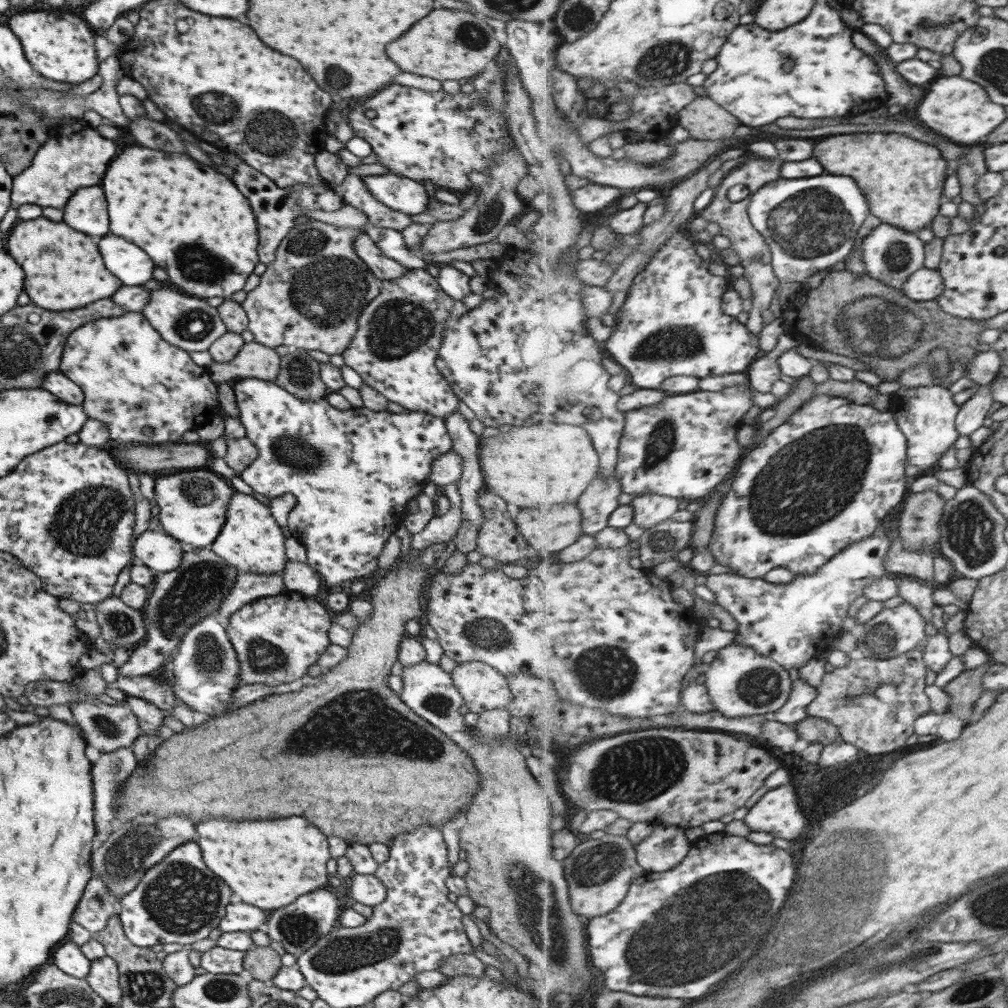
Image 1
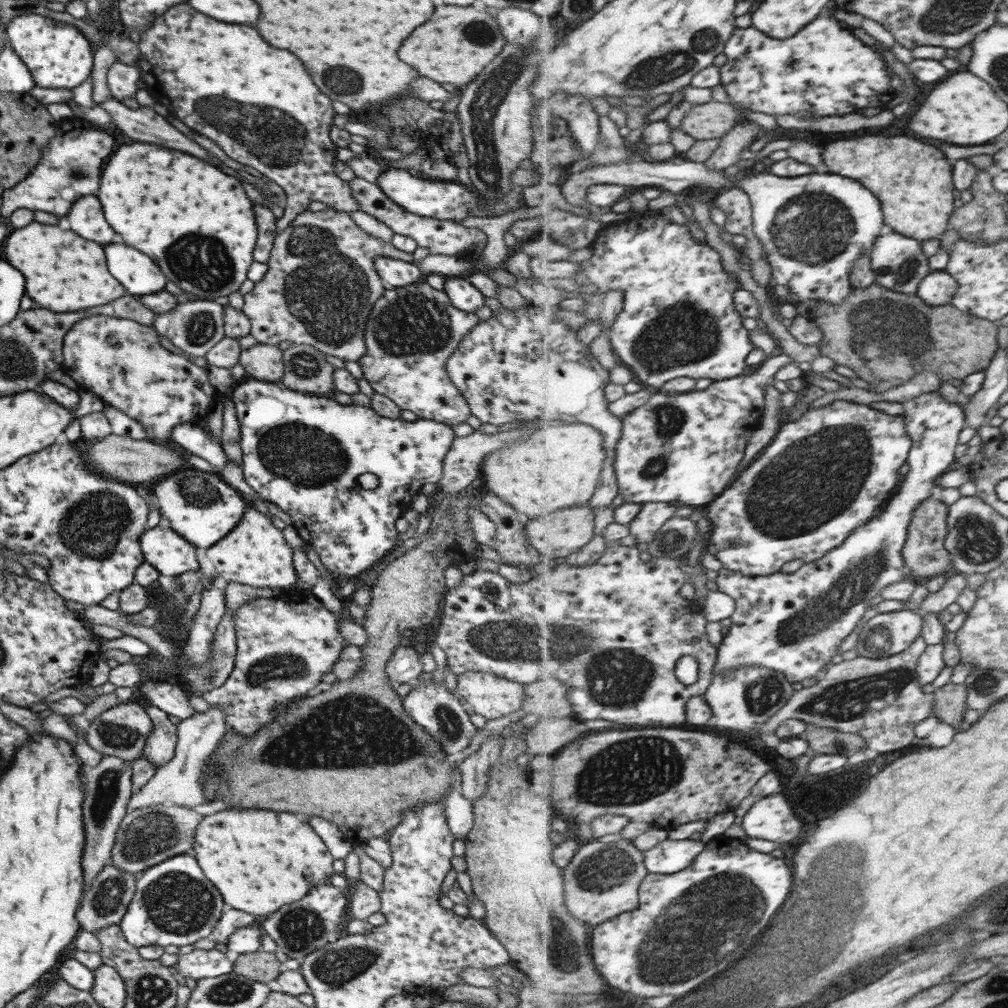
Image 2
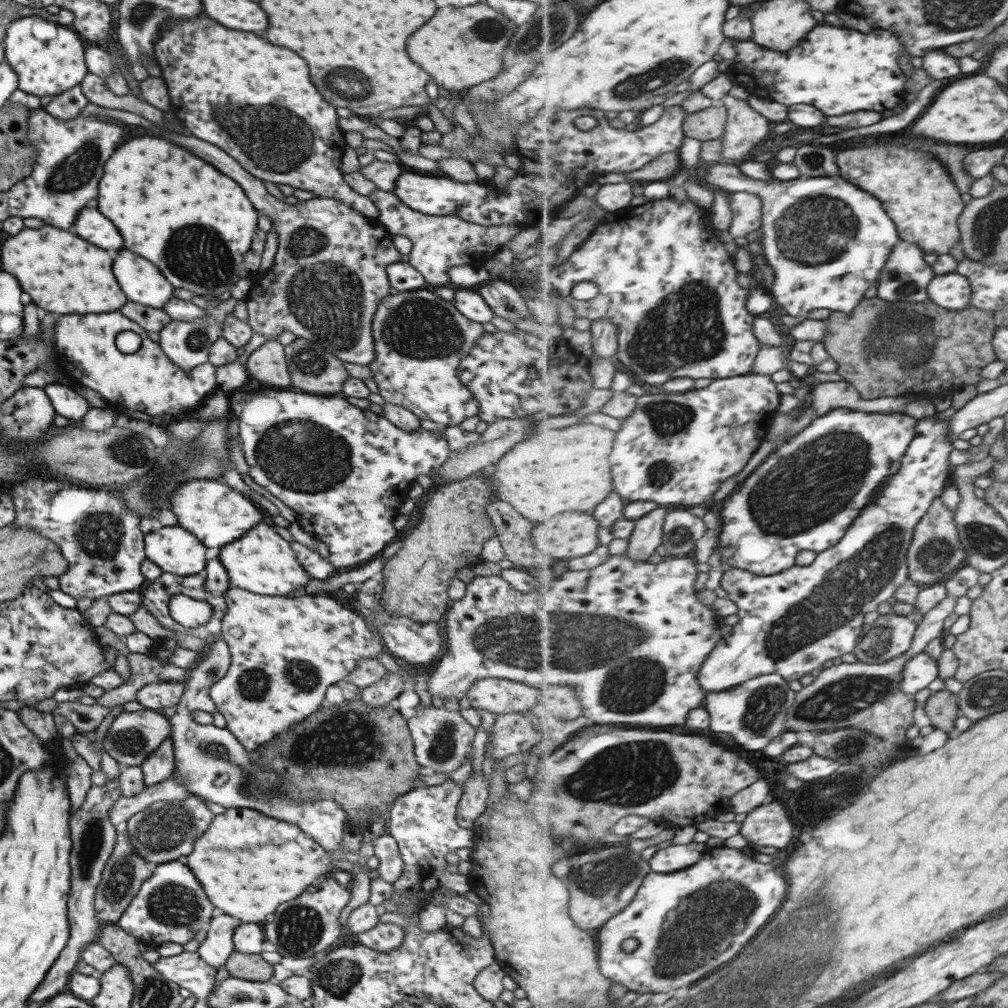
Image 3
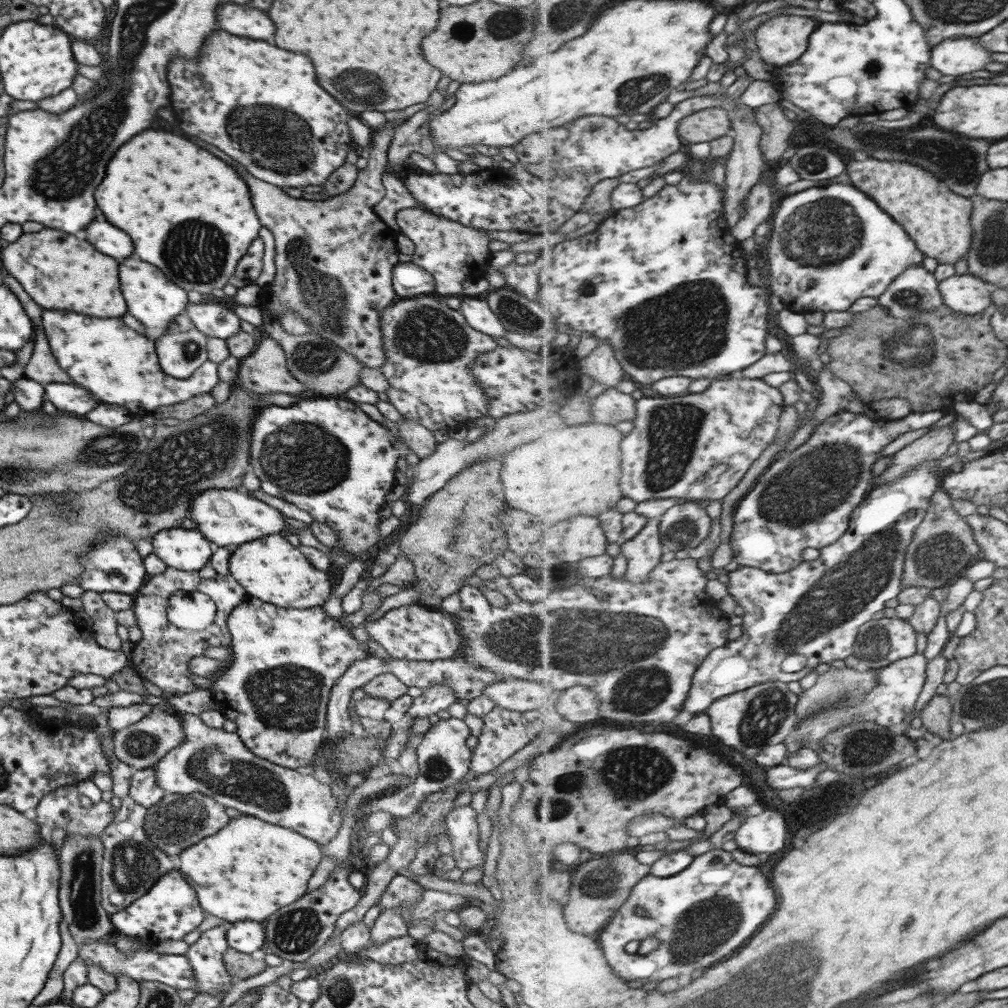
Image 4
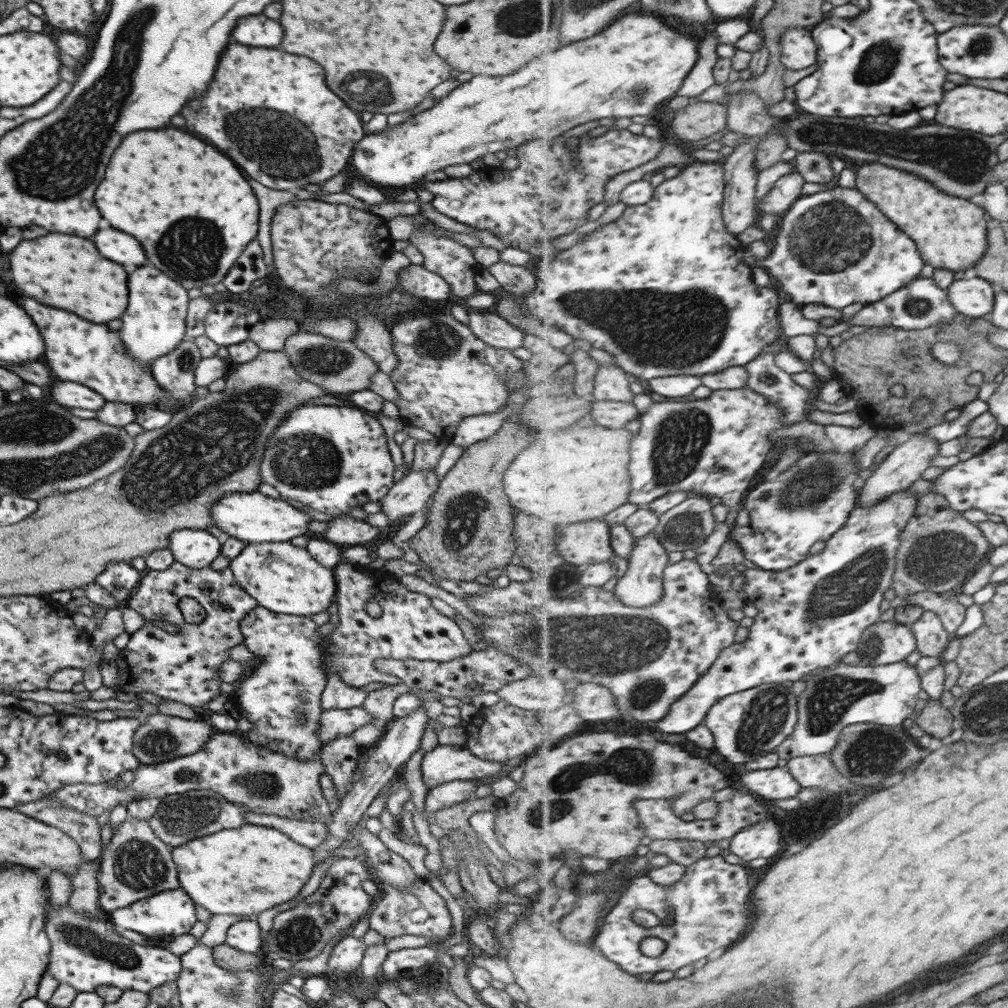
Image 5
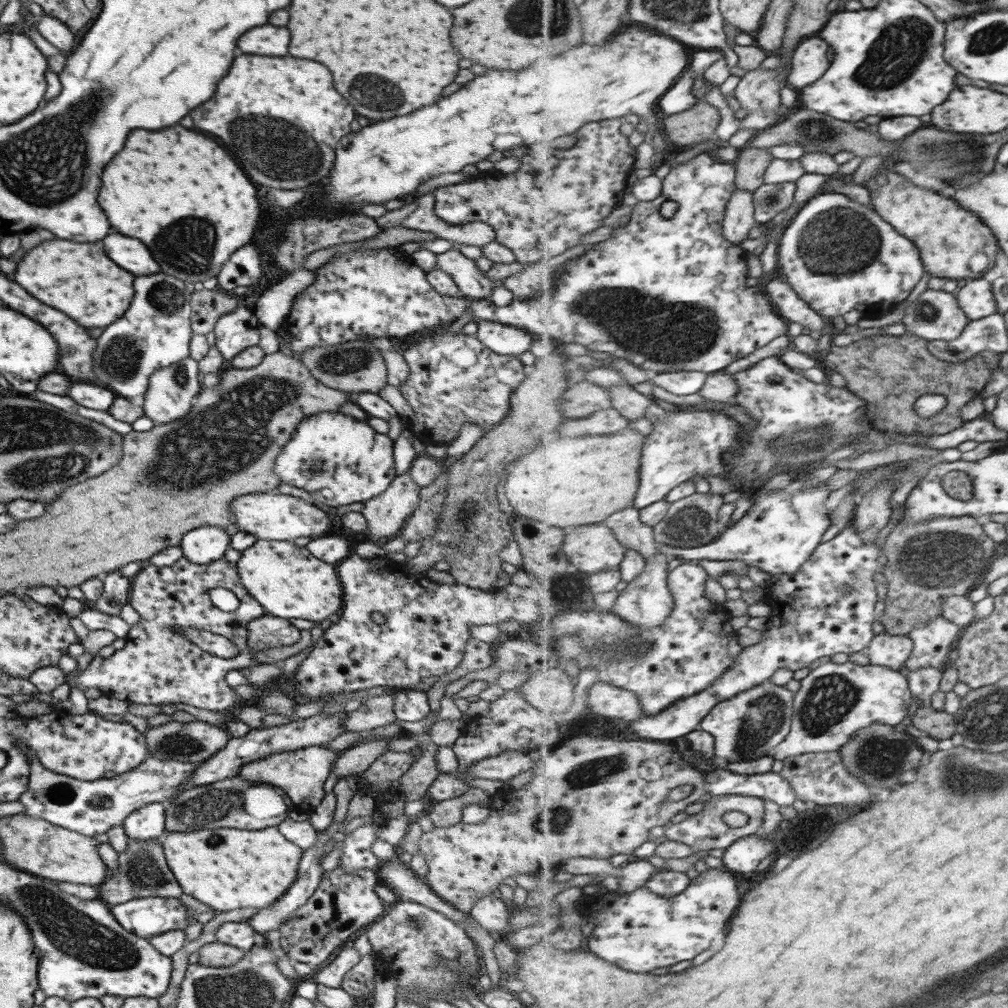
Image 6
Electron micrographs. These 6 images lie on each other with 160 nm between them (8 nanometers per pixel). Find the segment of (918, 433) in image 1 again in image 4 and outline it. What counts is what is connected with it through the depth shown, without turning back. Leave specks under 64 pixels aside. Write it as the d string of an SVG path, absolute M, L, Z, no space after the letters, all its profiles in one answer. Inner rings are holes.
M938 460L924 462L900 479L873 487L868 498L853 511L848 531L835 544L822 548L817 560L805 561L792 571L781 574L743 566L727 573L729 595L745 610L741 625L743 635L711 652L700 669L697 669L684 710L693 716L699 715L700 712L707 712L717 699L723 699L724 696L766 682L795 682L805 678L819 664L831 664L831 660L845 660L855 655L863 624L870 622L875 612L883 611L885 604L891 598L898 598L904 589L906 552L916 530L928 514L932 496L942 488L944 474L936 470L938 464ZM789 656L805 657L805 667L797 672L785 672L783 662Z

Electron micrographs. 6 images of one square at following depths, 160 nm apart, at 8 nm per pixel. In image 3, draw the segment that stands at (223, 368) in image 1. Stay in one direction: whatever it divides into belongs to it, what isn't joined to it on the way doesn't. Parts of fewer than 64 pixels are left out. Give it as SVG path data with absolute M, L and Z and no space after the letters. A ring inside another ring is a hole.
M269 339L253 350L247 357L244 370L257 384L287 386L291 388L289 373L284 359L284 346L275 339Z

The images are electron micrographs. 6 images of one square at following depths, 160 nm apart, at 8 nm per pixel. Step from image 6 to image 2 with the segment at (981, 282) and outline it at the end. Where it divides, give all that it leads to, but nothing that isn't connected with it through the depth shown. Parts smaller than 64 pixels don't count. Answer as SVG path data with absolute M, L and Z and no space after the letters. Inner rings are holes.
M932 271L919 284L916 292L927 304L946 305L952 302L959 288L957 279L946 271Z

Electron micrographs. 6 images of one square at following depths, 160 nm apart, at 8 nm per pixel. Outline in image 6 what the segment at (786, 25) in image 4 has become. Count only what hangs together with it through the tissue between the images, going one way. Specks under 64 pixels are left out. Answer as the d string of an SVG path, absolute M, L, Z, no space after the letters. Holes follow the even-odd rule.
M813 34L796 48L791 58L791 72L787 76L789 87L805 88L823 78L832 65L828 41Z

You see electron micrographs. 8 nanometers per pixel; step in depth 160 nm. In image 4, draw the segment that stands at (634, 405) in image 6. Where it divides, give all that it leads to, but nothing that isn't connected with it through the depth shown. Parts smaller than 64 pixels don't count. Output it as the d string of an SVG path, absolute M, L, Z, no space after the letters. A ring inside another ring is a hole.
M603 338L598 339L598 345L581 360L581 370L583 375L589 375L603 383L607 389L616 386L627 378L627 374L611 343Z

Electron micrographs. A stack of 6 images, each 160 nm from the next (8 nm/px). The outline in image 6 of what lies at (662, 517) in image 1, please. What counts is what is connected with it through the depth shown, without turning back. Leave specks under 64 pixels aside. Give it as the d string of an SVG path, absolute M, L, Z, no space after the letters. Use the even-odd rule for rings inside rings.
M658 552L654 557L646 560L645 570L626 586L625 591L619 592L616 603L612 608L621 620L637 626L637 628L661 628L667 622L675 600L672 589L668 585L667 559L663 553Z

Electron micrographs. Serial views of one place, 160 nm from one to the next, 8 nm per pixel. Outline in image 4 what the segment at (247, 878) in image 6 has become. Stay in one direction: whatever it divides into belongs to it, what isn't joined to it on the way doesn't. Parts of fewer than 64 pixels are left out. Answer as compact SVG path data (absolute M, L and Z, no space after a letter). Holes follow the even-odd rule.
M237 814L217 834L198 840L178 855L177 872L197 894L199 906L226 924L239 920L265 922L277 908L295 902L322 859L321 846L305 836Z

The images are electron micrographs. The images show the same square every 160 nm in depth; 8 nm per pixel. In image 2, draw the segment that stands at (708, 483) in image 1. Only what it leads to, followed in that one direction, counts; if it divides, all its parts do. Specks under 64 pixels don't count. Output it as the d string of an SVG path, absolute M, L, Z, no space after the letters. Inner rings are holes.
M779 352L771 358L765 358L751 375L743 374L721 382L713 382L709 390L699 390L693 394L655 394L647 404L628 414L623 419L623 432L616 448L614 462L624 502L641 505L681 502L682 505L690 505L697 509L711 504L734 480L733 476L737 474L739 464L745 458L745 448L751 434L761 428L761 418L767 408L766 388L775 384L777 372L789 363L797 362L792 356ZM671 426L679 426L679 430L671 430Z

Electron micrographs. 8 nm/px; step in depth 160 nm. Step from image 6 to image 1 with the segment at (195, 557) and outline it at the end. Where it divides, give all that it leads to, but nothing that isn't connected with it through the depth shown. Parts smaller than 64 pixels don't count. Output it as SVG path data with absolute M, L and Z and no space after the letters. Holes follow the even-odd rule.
M146 530L132 544L132 551L143 565L156 573L172 571L181 564L179 541L163 530Z

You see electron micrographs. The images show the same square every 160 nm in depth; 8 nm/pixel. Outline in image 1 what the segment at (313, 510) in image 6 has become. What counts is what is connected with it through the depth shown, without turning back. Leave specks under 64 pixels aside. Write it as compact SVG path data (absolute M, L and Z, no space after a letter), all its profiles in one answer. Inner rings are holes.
M205 467L182 470L171 476L164 475L154 480L154 486L152 505L154 515L160 522L160 529L171 538L191 544L197 549L209 546L225 522L225 511L233 489L221 476Z

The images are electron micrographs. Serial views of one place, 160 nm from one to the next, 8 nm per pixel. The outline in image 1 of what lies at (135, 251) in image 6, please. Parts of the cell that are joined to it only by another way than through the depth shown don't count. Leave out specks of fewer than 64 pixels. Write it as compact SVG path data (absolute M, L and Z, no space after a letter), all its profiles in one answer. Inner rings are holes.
M99 186L79 188L67 199L63 206L63 222L77 232L87 236L105 236L107 230L107 212L105 196Z

